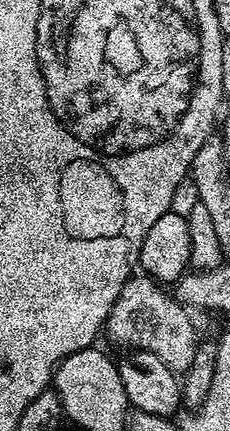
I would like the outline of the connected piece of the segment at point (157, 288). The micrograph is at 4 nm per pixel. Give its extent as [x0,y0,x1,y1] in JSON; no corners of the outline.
[106,274,198,374]

